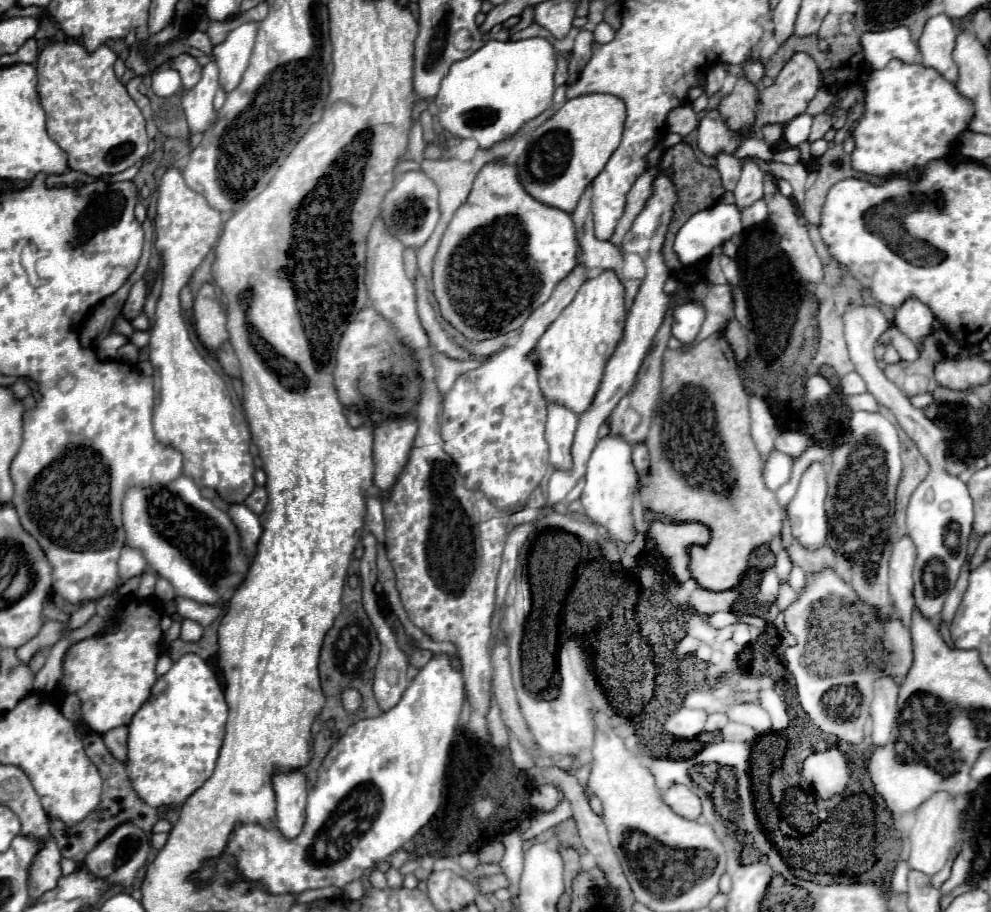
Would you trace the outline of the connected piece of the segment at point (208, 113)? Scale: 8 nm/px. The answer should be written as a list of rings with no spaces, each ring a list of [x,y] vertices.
[[[210,60],[206,66],[202,66],[200,82],[192,90],[178,90],[184,114],[188,118],[190,132],[204,132],[210,128],[214,120],[214,108],[212,100],[218,88],[218,66],[214,60]]]

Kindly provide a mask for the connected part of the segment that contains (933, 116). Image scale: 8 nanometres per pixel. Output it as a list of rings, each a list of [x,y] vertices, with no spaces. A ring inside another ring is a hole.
[[[892,60],[886,68],[874,70],[866,82],[864,116],[852,132],[856,148],[852,166],[872,176],[904,174],[914,166],[944,158],[950,144],[968,128],[972,102],[962,98],[954,84],[944,80],[936,70],[922,64],[904,64]]]

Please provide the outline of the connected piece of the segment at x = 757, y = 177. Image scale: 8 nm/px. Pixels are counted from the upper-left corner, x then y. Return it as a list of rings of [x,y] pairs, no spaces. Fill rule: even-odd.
[[[748,162],[742,166],[742,176],[738,180],[738,186],[734,190],[736,196],[736,208],[744,210],[748,206],[752,206],[756,200],[762,198],[762,178],[764,172],[760,170],[758,164]]]

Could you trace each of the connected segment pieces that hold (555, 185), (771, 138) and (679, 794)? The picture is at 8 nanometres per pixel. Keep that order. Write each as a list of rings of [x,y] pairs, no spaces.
[[[588,94],[566,104],[534,130],[526,152],[516,160],[518,178],[532,198],[572,214],[586,186],[604,170],[618,148],[626,120],[624,102],[610,94]]]
[[[764,124],[762,126],[762,138],[766,140],[768,146],[776,146],[784,136],[784,126],[782,124]]]
[[[674,784],[670,790],[664,792],[662,798],[682,818],[696,820],[702,814],[700,798],[688,786],[684,786],[684,784]]]

